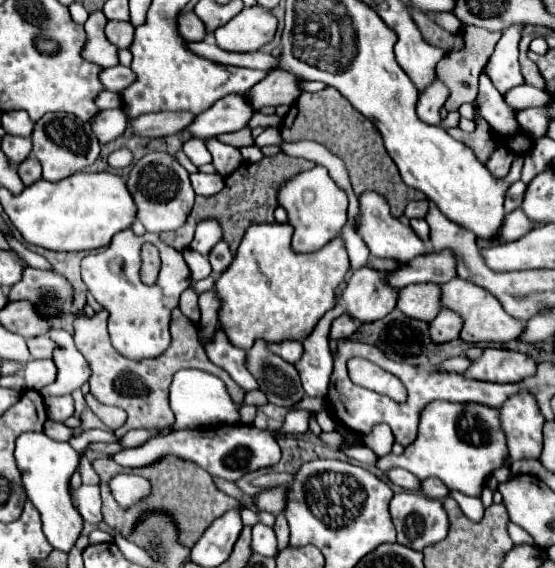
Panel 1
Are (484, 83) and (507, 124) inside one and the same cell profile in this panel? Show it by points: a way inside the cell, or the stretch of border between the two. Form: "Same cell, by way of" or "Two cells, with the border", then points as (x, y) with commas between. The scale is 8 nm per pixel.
Same cell, by way of (503, 117)

